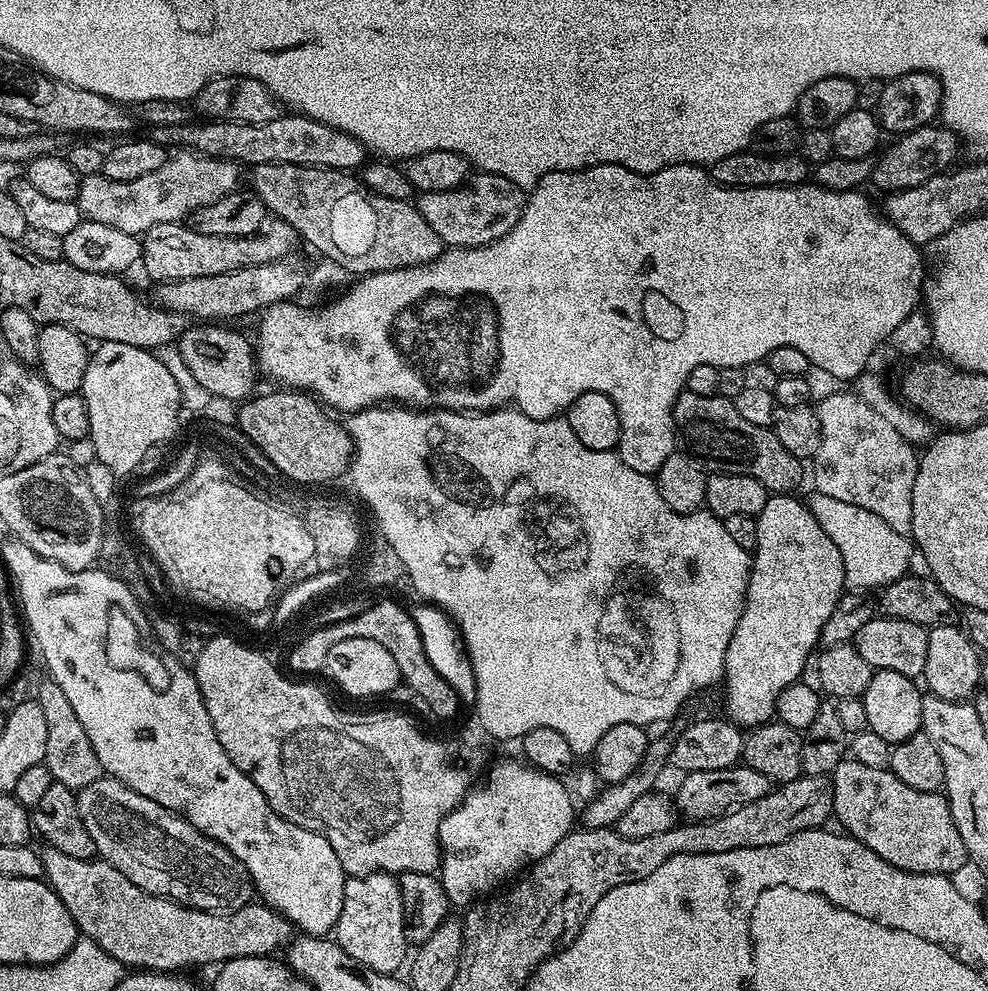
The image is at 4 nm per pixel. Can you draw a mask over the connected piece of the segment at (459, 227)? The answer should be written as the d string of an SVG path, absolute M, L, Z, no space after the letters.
M482 171L469 175L459 188L421 192L415 201L416 209L420 211L422 218L426 218L430 230L434 230L434 234L438 234L438 238L445 246L454 248L483 248L485 244L502 238L510 230L514 230L514 226L520 221L520 217L524 214L525 203L525 189L510 182L510 178L502 178L493 172Z

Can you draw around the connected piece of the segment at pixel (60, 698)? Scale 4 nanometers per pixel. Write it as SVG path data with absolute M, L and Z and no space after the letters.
M50 678L41 686L38 699L42 706L42 715L46 718L46 754L44 765L50 770L55 783L73 790L90 786L102 775L98 762L98 754L94 754L94 746L90 746L90 734L86 734L82 722L78 722L78 714L74 714L74 706L62 694L62 686L58 686Z

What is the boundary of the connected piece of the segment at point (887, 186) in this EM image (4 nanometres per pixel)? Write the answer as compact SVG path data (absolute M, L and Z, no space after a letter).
M929 126L918 130L910 130L897 135L893 140L896 141L888 149L885 147L875 157L872 166L871 183L873 185L877 184L882 190L881 193L884 194L906 190L914 186L922 186L922 182L926 182L930 177L949 171L957 163L955 160L960 148L962 152L960 137L943 126Z

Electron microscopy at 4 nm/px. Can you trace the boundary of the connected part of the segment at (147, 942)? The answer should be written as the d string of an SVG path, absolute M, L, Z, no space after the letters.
M45 847L40 852L42 858L42 866L44 867L43 879L55 890L58 898L62 898L62 902L66 906L66 910L70 910L70 918L74 918L77 929L87 939L92 940L98 946L102 946L102 950L106 950L106 954L110 954L118 963L127 966L132 970L147 970L150 972L167 972L169 974L179 973L181 970L188 970L184 968L192 968L195 964L213 964L219 966L228 960L234 958L254 958L255 956L272 956L276 951L287 949L288 945L294 939L294 925L288 921L286 917L280 912L275 912L274 909L269 908L263 902L253 902L250 904L243 904L241 908L234 908L231 910L221 910L219 912L207 912L201 908L188 908L184 904L176 904L172 900L167 900L161 896L150 894L146 890L142 890L142 886L134 886L134 882L130 882L130 878L126 878L126 874L122 874L122 870L118 870L114 865L109 864L103 858L93 858L91 860L83 860L82 858L70 858L70 854L62 854L62 850L57 848Z

